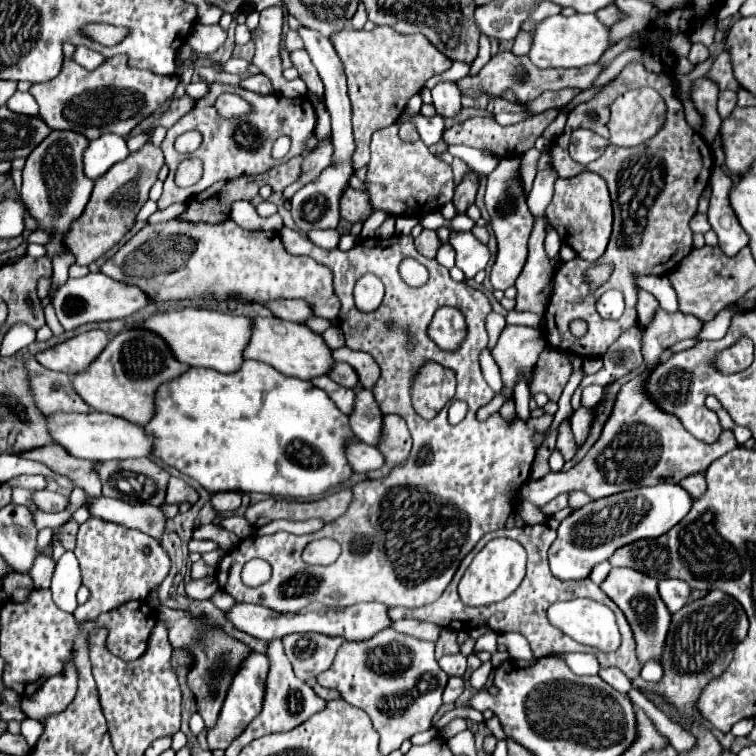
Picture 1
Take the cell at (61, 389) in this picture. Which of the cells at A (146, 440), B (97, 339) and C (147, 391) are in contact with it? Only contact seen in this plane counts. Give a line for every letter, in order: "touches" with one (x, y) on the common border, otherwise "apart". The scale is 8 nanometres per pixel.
A: touches (69, 412)
B: touches (52, 369)
C: touches (80, 395)

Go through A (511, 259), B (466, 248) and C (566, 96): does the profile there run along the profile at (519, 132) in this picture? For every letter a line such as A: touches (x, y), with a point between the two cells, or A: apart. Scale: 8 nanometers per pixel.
A: touches (510, 157)
B: apart
C: touches (547, 109)

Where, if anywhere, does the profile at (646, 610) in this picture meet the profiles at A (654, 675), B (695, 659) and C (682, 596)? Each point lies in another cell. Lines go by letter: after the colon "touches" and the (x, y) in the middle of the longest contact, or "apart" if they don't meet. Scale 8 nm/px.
A: touches (652, 659)
B: touches (667, 637)
C: touches (662, 598)

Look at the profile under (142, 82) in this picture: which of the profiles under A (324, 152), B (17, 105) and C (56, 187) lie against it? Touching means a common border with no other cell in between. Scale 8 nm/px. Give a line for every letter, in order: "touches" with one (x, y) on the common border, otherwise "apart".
A: apart
B: touches (35, 100)
C: touches (73, 131)

